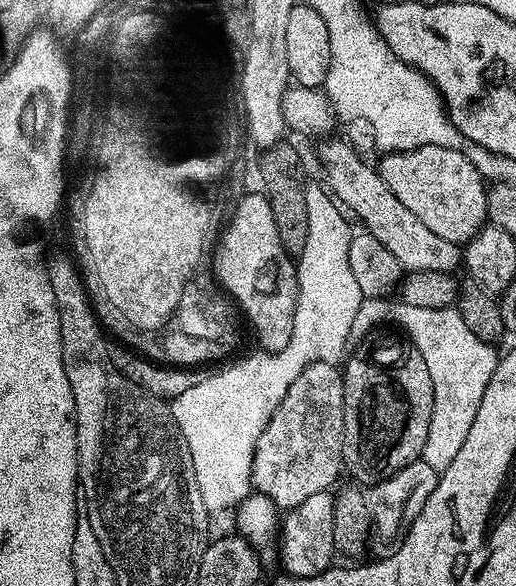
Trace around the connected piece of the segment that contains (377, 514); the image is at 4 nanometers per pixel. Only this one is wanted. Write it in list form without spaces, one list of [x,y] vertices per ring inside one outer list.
[[[422,461],[418,463],[410,463],[405,465],[405,469],[401,469],[397,473],[393,473],[393,477],[389,477],[380,483],[372,483],[366,488],[365,498],[367,500],[367,508],[369,509],[369,517],[371,518],[371,534],[373,538],[370,540],[369,547],[376,556],[382,557],[392,550],[398,544],[399,540],[411,530],[411,522],[422,514],[425,507],[425,501],[429,499],[429,493],[433,493],[433,489],[437,489],[437,481],[440,472],[434,471]]]

